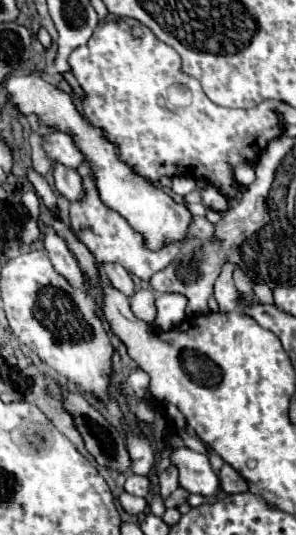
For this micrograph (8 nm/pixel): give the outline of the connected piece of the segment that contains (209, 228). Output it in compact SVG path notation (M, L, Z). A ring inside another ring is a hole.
M194 217L194 223L190 227L190 237L212 239L214 237L214 225L204 217Z

